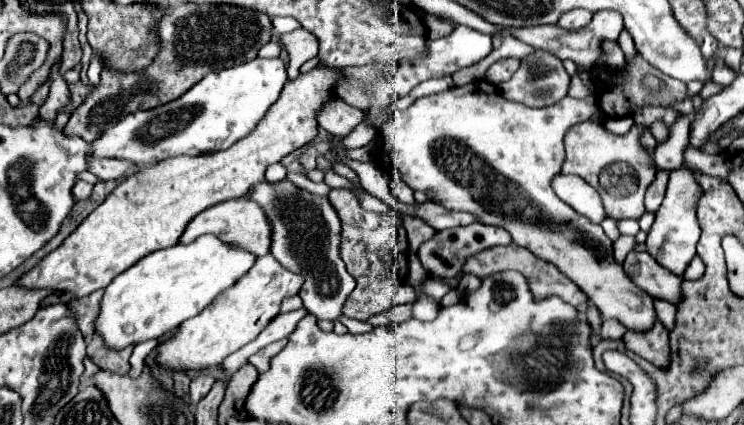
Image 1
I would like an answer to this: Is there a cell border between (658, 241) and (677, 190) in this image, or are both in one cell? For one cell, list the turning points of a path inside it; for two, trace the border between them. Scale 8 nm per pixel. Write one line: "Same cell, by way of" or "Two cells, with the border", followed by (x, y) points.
Same cell, by way of (668, 215)

